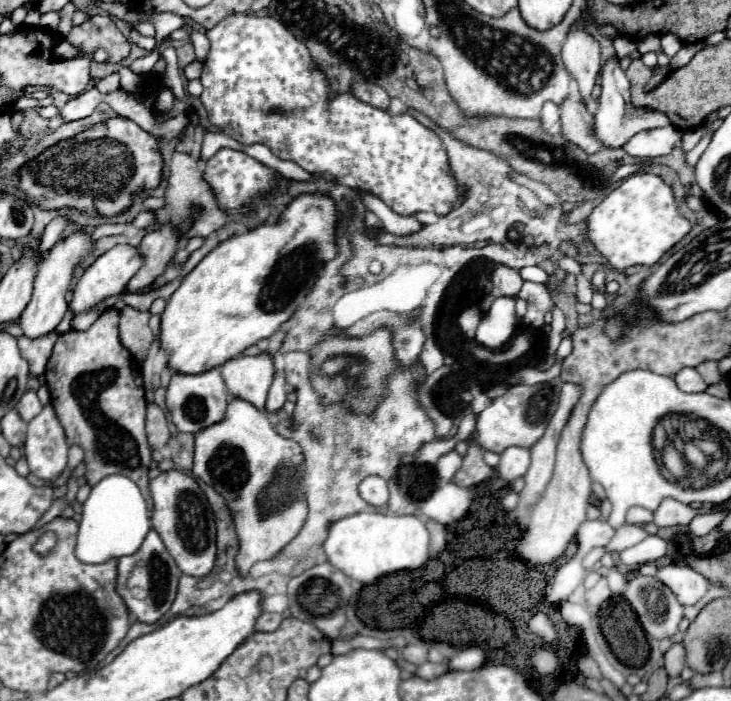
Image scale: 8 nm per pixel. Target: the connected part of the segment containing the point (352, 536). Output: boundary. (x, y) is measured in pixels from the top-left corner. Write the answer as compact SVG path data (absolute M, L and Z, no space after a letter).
M363 511L335 521L323 547L327 561L333 567L337 567L351 579L369 585L383 575L423 567L429 561L429 531L421 517Z

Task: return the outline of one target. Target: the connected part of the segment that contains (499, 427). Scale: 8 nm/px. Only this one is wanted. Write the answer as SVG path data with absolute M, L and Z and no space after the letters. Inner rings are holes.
M537 383L537 385L515 385L509 387L501 397L493 399L491 405L479 413L477 417L477 433L479 445L487 451L503 453L507 447L523 447L529 449L533 443L545 433L545 427L555 413L559 403L559 389L551 383ZM553 389L553 399L551 399Z

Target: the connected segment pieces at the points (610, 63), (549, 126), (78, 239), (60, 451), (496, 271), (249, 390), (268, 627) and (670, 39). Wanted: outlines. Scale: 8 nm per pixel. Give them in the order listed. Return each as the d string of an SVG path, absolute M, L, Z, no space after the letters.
M617 55L609 57L603 63L603 69L601 69L601 87L603 87L603 91L601 91L601 97L599 97L599 107L595 111L595 135L607 147L623 147L639 131L669 125L669 119L663 113L633 107L631 91L629 91L629 79L625 76L625 71L621 69Z
M547 101L543 111L541 111L541 123L543 127L555 135L555 133L561 133L561 121L559 121L559 113L561 113L561 107L557 103L551 103Z
M79 229L79 231L73 231L71 235L67 235L65 239L61 239L59 243L55 243L55 247L45 253L43 263L39 265L37 279L35 279L33 297L31 297L29 305L25 307L25 311L21 313L21 321L19 321L19 325L27 337L41 337L41 335L55 331L55 327L59 325L59 321L63 319L63 315L69 307L65 295L69 291L69 281L73 279L73 271L93 251L93 247L95 247L95 241L91 239L91 233Z
M45 405L43 411L29 421L25 457L31 473L43 481L55 481L67 467L67 441L59 419L51 405Z
M495 265L491 271L491 283L493 283L493 289L489 293L489 303L497 297L517 297L521 291L523 279L515 269Z
M259 353L253 357L239 355L221 365L221 375L233 397L241 397L253 403L257 409L265 409L267 391L275 375L271 355L267 353Z
M263 613L259 619L257 619L257 625L255 629L257 631L275 631L283 621L283 615L281 613Z
M665 33L665 35L661 37L661 51L663 51L663 53L667 53L669 57L673 57L679 49L681 49L679 37L675 37L673 33Z

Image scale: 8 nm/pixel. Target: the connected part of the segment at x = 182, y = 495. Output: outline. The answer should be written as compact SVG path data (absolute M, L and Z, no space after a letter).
M179 469L163 471L149 483L149 489L153 499L151 525L161 535L167 551L175 557L179 569L193 577L207 575L215 561L215 519L207 497L193 475Z

